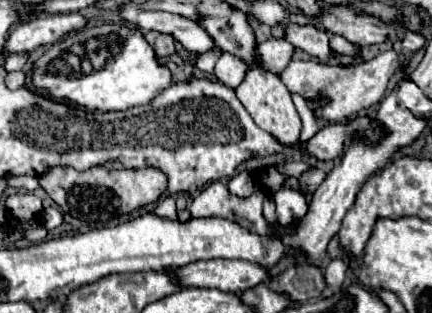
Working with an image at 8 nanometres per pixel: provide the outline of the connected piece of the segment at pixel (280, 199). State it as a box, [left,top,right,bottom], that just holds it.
[273,188,307,228]

